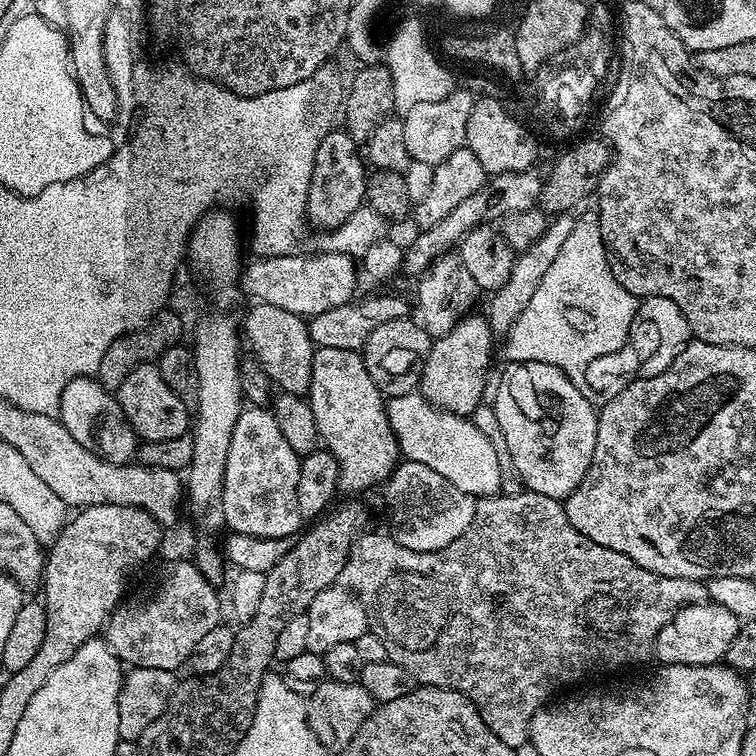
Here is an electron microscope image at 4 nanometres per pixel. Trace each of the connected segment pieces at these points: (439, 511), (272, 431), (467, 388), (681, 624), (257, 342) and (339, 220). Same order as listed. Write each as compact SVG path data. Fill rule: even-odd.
M401 459L392 475L383 485L384 500L388 503L388 520L392 523L390 535L406 550L433 552L450 546L470 526L476 513L476 500L458 486L446 482L442 474L422 466L422 462Z
M245 407L240 413L238 422L234 422L234 434L230 438L230 454L226 454L226 478L222 486L225 525L232 532L241 532L247 536L261 536L267 540L281 540L283 536L295 537L302 528L302 521L298 514L300 458L301 456L294 454L294 450L290 450L282 430L278 430L278 422L267 407Z
M487 315L463 316L450 330L450 334L433 339L426 366L420 375L419 393L436 408L450 414L471 417L472 412L485 399L484 387L488 384L488 363L492 360L492 328Z
M711 602L691 604L680 608L674 614L674 618L670 622L666 622L666 626L662 626L662 630L658 634L654 649L655 659L660 659L661 665L704 666L706 664L719 664L723 661L726 650L730 650L730 642L734 642L734 634L738 634L741 623L742 621L737 616L730 614L730 610L726 610L726 606L718 606Z
M253 303L251 307L244 316L244 324L242 320L242 336L246 341L247 351L262 366L262 370L266 370L280 392L304 396L310 386L314 351L305 317L295 316L290 314L290 310L282 310L279 306L269 304Z
M347 130L340 132L325 131L324 137L318 142L318 154L314 154L314 174L310 178L310 190L308 191L308 201L306 210L308 211L306 220L309 225L312 224L319 230L331 230L342 226L348 221L348 217L354 215L365 203L365 192L369 173L366 169L366 160L358 149L357 140L348 133Z

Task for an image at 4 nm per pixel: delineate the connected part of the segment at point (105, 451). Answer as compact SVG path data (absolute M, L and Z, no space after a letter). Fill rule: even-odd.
M75 376L69 380L60 395L58 419L64 425L70 438L95 456L110 460L114 464L127 464L137 455L138 437L136 431L128 425L120 401L109 389L103 388L100 381L92 376Z

